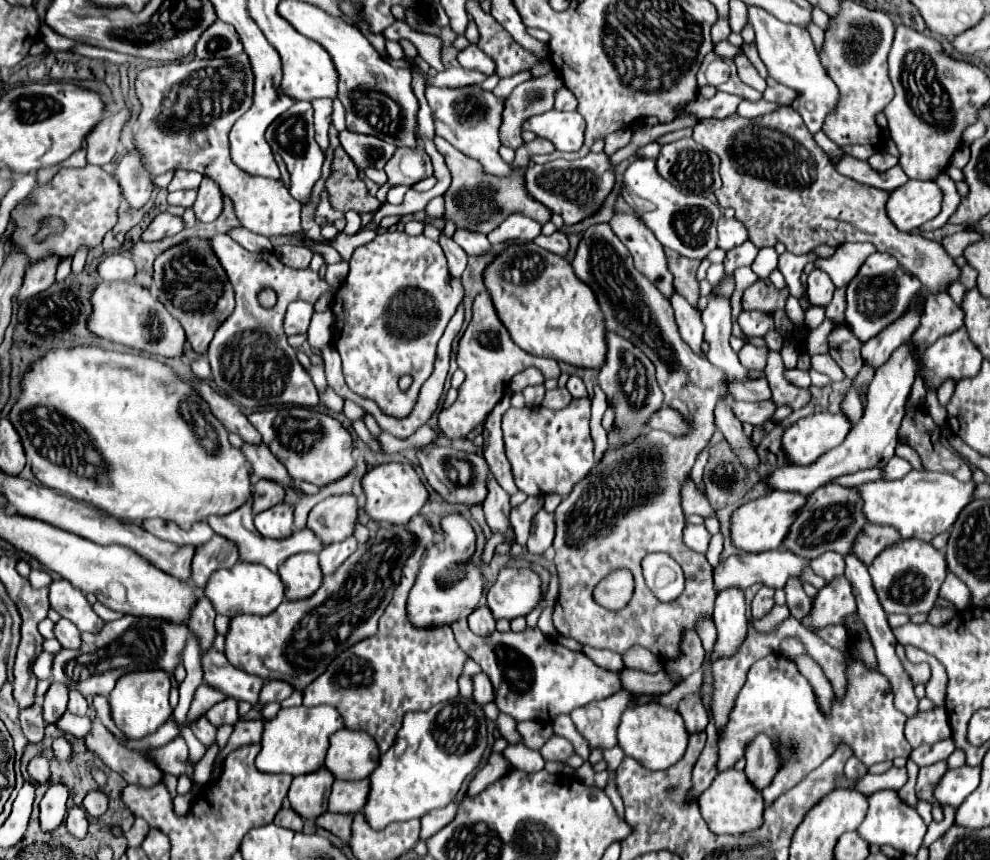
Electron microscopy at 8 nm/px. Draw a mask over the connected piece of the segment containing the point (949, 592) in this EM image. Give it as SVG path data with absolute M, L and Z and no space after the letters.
M951 572L947 574L941 590L939 590L939 596L947 602L951 602L957 610L965 610L969 606L969 588L957 578L953 576Z

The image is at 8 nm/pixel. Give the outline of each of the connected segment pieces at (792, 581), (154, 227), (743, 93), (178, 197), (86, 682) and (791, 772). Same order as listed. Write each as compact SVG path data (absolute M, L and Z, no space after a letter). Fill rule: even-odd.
M789 578L789 582L785 584L785 596L787 596L787 606L791 610L791 616L797 620L803 620L803 616L809 612L811 608L811 598L805 594L799 578Z
M163 212L163 214L155 216L155 220L147 226L147 230L143 230L141 240L155 242L155 240L163 240L167 236L175 236L181 230L183 230L183 220L179 216Z
M729 66L729 76L727 76L727 80L721 82L717 88L723 90L723 92L729 92L729 94L735 94L735 96L741 96L741 98L745 98L745 100L751 100L751 102L757 102L757 100L763 98L761 92L749 88L747 84L743 84L743 82L739 80L739 76L737 76L737 72L735 72L733 66Z
M179 190L179 192L169 192L169 198L167 202L171 206L183 206L183 208L189 208L193 202L195 202L195 196L197 196L197 190Z
M125 614L121 620L107 622L97 634L81 634L81 646L77 650L59 650L53 656L53 678L55 682L79 690L85 698L97 694L109 696L117 678L123 674L137 670L165 670L173 674L179 666L187 638L187 622L173 626L173 622L161 622L161 618L133 618L131 614Z
M843 626L825 628L825 636L829 646L841 648L849 664L847 694L841 702L833 700L829 720L823 718L811 684L799 674L793 660L769 654L769 658L761 658L751 666L747 682L737 696L735 708L719 740L719 770L727 770L741 756L745 756L745 746L759 732L765 732L773 740L781 740L781 752L787 764L779 769L771 784L761 791L766 805L770 805L781 794L797 785L805 778L805 774L821 766L821 762L835 752L839 742L847 742L853 748L853 754L865 766L893 760L897 756L907 758L911 754L911 746L903 736L903 726L907 718L893 706L893 692L887 678L877 670L869 672L861 662L849 656L849 650L845 646L847 632ZM774 787L778 787L778 792Z

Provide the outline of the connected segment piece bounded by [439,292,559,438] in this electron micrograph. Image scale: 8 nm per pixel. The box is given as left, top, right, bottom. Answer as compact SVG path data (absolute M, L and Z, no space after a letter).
M487 292L477 294L473 300L473 318L459 340L457 364L465 372L465 382L459 388L459 398L449 408L443 408L439 414L441 432L449 438L465 438L479 422L483 422L487 414L493 410L493 406L503 398L503 392L509 386L509 380L521 370L535 366L543 372L545 378L559 378L557 360L533 356L521 350L519 346L515 346L507 328L497 318L493 302Z

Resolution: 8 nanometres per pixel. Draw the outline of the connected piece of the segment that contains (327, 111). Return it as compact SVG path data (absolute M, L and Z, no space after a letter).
M319 98L311 102L315 108L315 138L319 148L325 152L329 148L329 124L331 124L331 100L329 98Z

